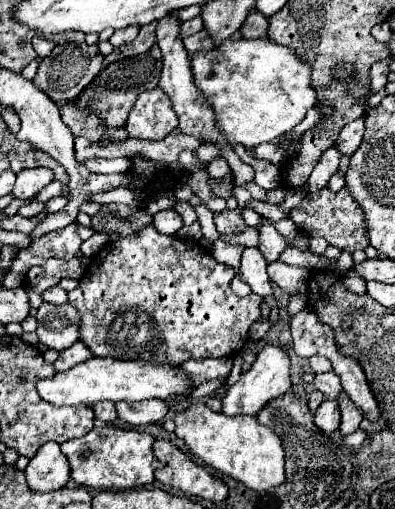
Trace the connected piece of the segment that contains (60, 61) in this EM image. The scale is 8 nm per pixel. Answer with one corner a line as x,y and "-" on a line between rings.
57,44
53,48
53,52
41,60
37,76
33,80
33,84
45,92
53,102
69,102
73,98
77,98
85,86
89,86
93,82
93,78
99,74
103,66
103,54
99,52
97,44
89,46
89,44

